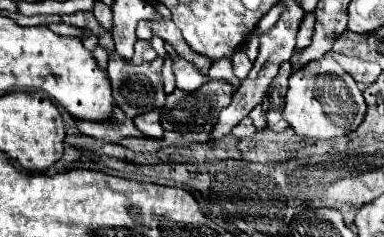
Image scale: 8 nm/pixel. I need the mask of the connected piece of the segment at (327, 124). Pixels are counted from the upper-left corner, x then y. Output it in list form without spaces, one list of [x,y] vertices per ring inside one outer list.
[[[328,58],[328,70],[322,70],[320,66],[320,62],[310,62],[308,66],[292,72],[282,116],[302,138],[326,140],[350,134],[362,124],[366,116],[366,102],[362,90],[358,88],[354,78],[348,72],[344,72],[340,64],[332,58]]]

